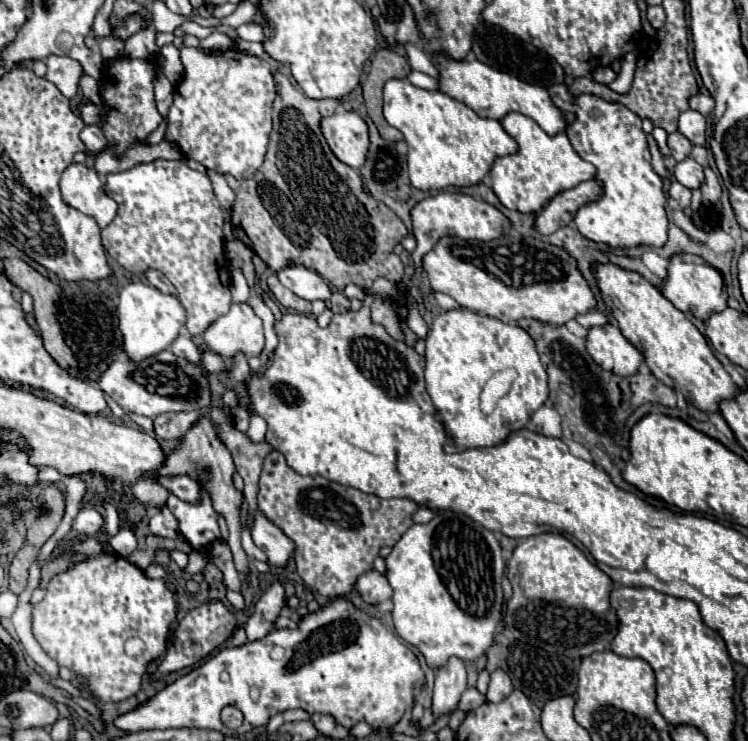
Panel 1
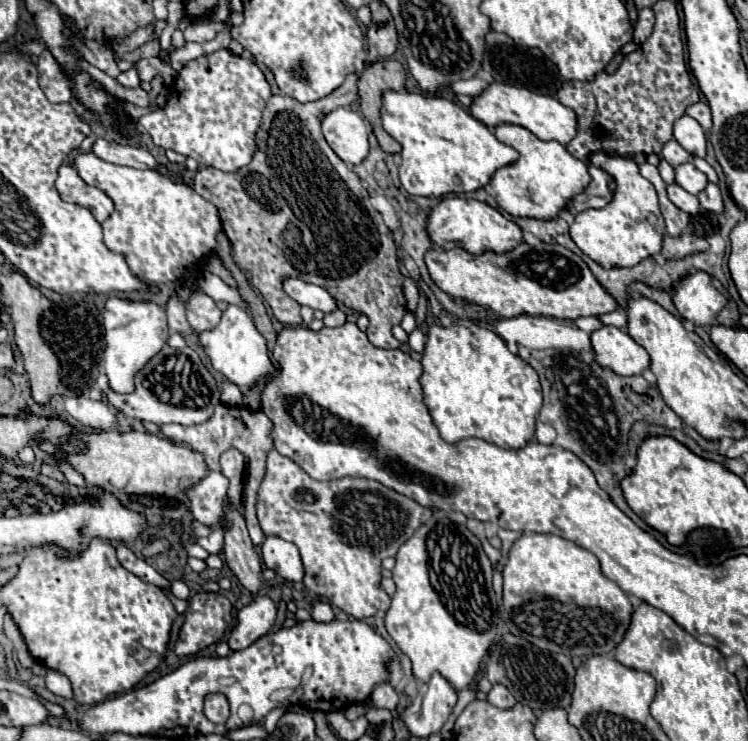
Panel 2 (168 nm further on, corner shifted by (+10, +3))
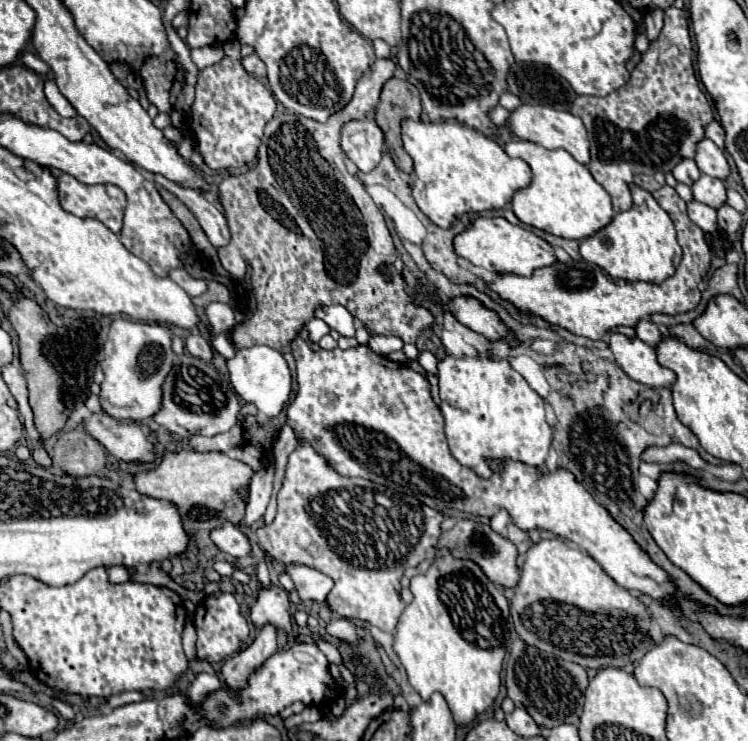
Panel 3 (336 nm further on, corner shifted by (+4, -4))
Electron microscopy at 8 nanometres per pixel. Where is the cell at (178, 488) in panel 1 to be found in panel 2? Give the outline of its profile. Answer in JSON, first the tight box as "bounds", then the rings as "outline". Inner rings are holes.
{"bounds":[183,472,229,526],"outline":[[[210,472],[200,482],[183,490],[185,498],[189,500],[191,514],[195,516],[197,522],[207,526],[219,524],[223,516],[221,504],[225,502],[227,488],[229,488],[227,476],[223,476],[221,472]]]}

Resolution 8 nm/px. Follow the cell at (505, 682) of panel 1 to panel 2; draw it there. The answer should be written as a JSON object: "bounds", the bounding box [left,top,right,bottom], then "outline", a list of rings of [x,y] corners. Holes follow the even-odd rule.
{"bounds":[487,684,515,708],"outline":[[[493,684],[491,692],[487,694],[487,702],[491,702],[497,708],[511,708],[515,704],[515,698],[503,684]]]}

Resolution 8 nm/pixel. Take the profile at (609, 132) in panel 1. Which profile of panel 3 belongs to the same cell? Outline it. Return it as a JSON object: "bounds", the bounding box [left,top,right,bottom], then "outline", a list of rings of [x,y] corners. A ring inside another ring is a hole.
{"bounds":[581,187,681,283],"outline":[[[631,187],[633,207],[625,213],[617,213],[613,221],[593,237],[581,241],[581,257],[593,265],[599,265],[613,279],[663,283],[675,273],[681,261],[681,247],[677,243],[675,227],[669,215],[655,203],[655,197],[641,187]]]}

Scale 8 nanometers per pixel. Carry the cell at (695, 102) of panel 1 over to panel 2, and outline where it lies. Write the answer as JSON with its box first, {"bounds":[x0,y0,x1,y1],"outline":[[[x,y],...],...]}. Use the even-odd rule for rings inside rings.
{"bounds":[687,102,711,130],"outline":[[[695,102],[687,108],[687,114],[693,116],[705,130],[711,128],[711,112],[709,112],[709,106],[705,102]]]}

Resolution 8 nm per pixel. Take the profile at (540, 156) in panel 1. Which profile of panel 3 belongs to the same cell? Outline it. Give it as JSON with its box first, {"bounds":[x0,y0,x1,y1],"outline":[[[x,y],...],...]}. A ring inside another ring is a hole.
{"bounds":[505,139,615,241],"outline":[[[513,139],[505,145],[505,151],[509,157],[523,159],[533,171],[531,185],[523,191],[517,191],[513,197],[513,213],[525,225],[543,229],[563,239],[581,241],[607,227],[615,217],[609,193],[593,179],[589,169],[577,163],[567,151],[549,151],[537,143],[523,139]]]}

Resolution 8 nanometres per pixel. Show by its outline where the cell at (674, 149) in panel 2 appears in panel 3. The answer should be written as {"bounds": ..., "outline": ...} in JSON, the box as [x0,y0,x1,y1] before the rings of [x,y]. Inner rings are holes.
{"bounds":[673,159,701,185],"outline":[[[683,159],[675,169],[673,169],[673,177],[679,181],[679,183],[685,183],[685,185],[693,185],[697,179],[699,179],[701,171],[697,169],[695,161],[693,159]]]}

